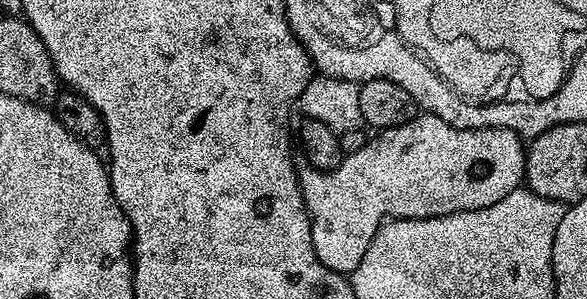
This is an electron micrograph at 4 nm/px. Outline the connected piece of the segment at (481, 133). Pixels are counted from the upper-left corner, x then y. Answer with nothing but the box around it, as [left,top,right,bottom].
[299,113,526,273]

